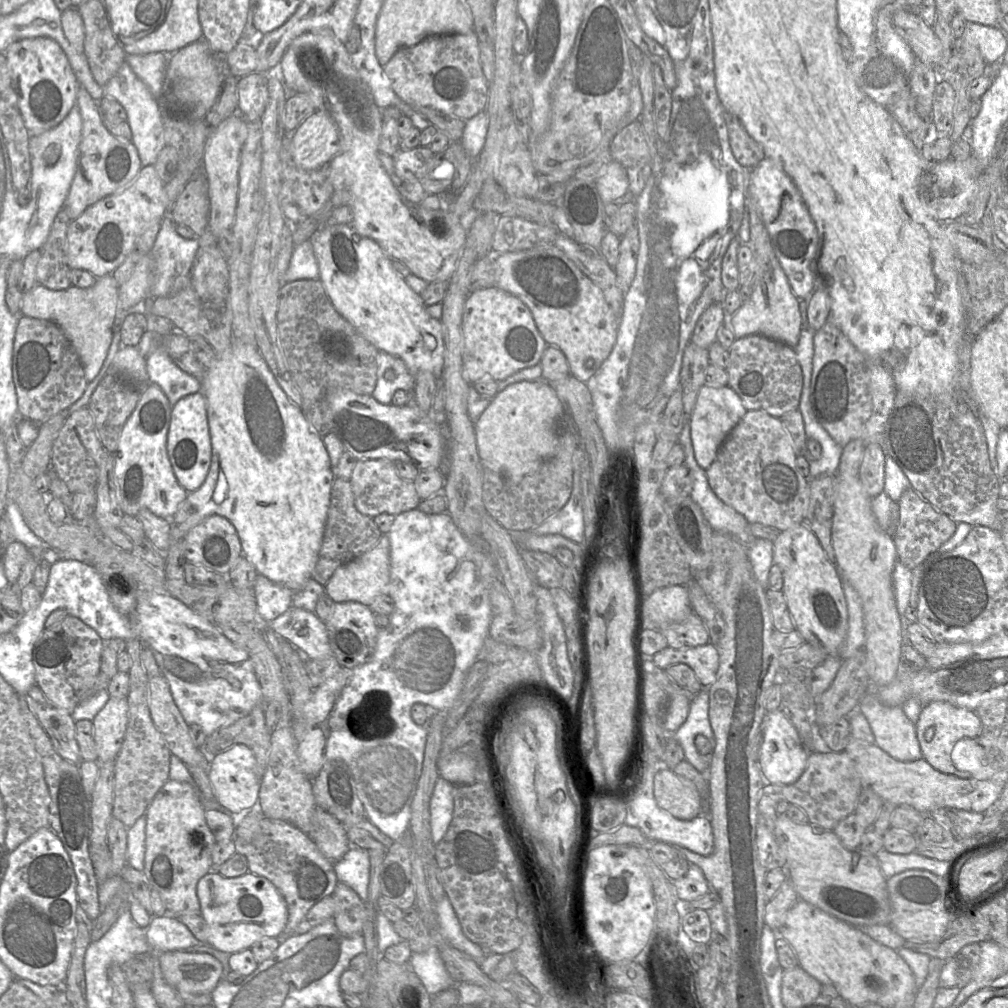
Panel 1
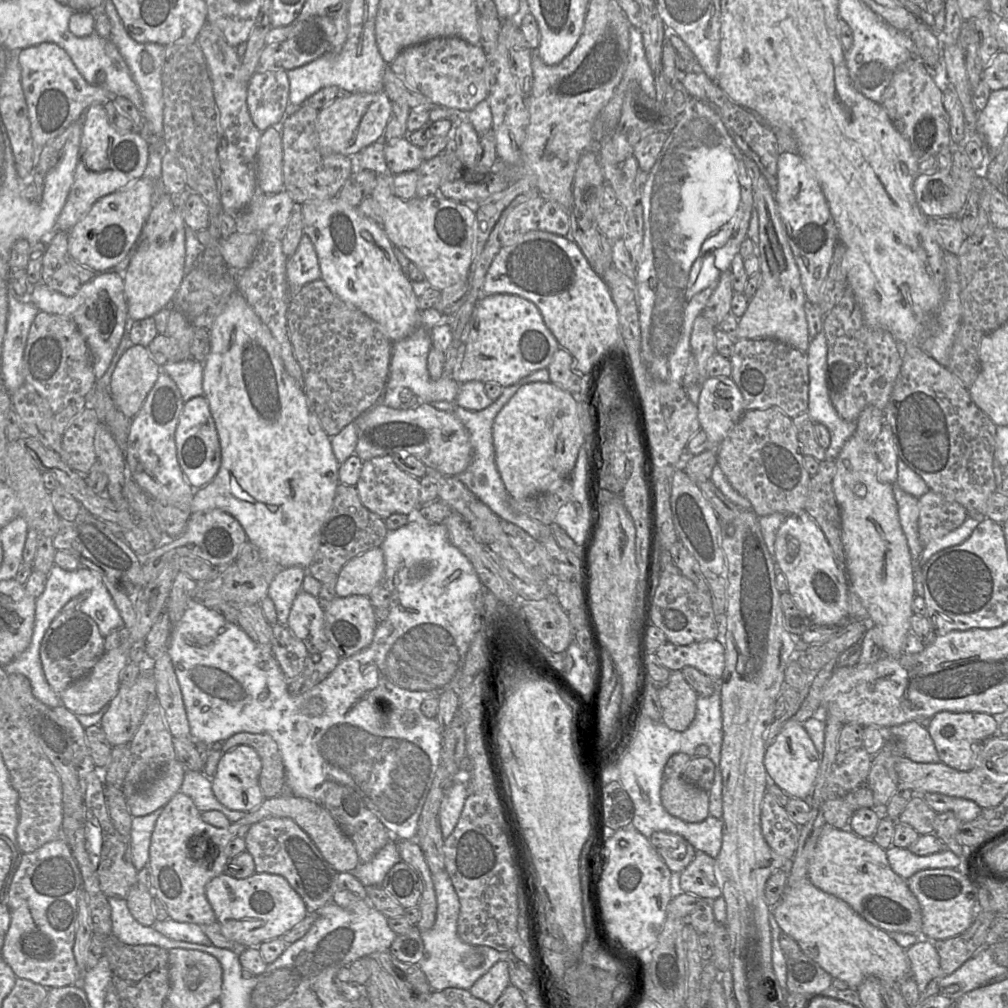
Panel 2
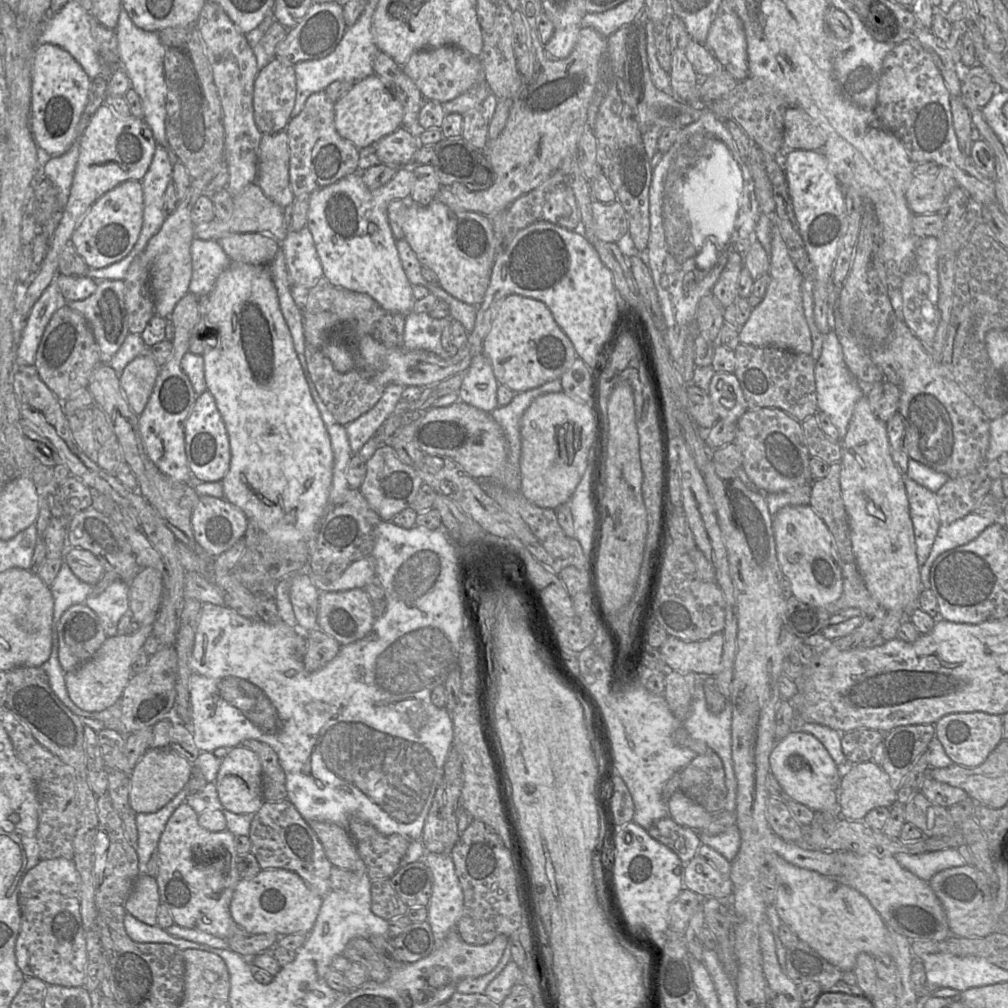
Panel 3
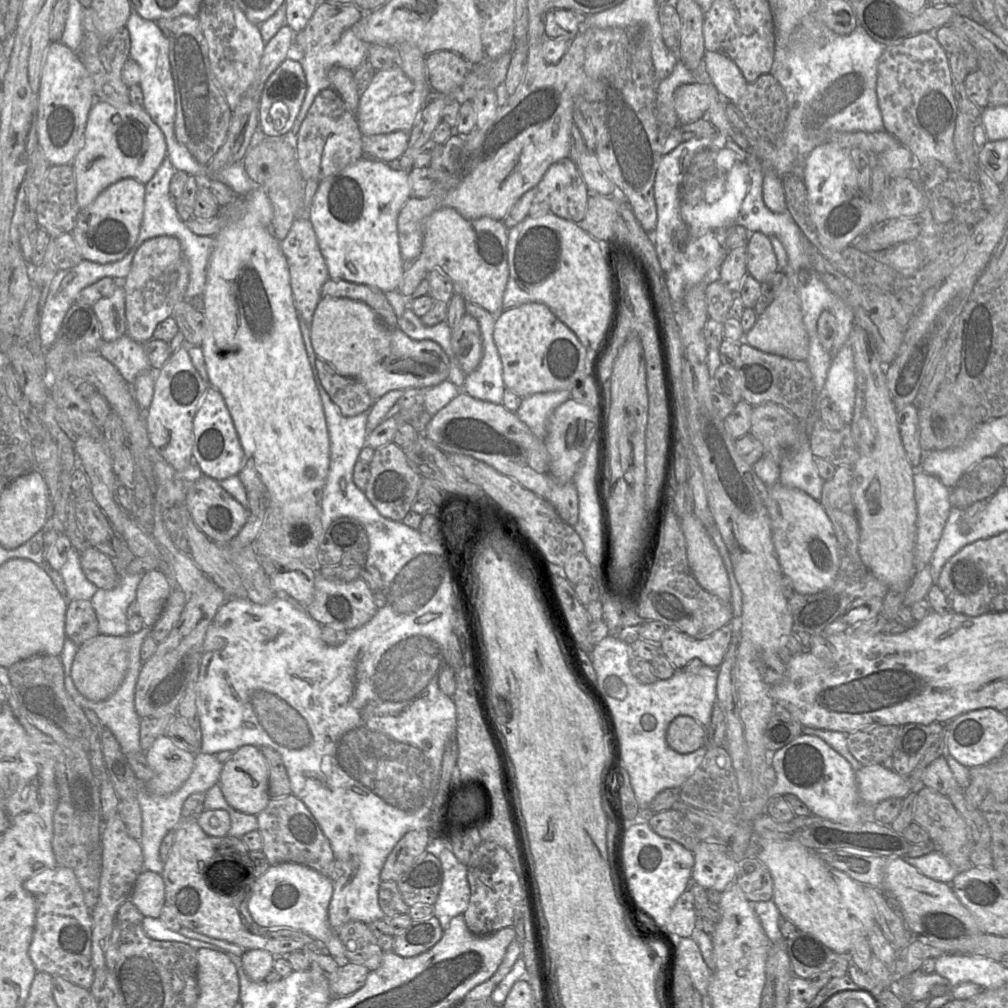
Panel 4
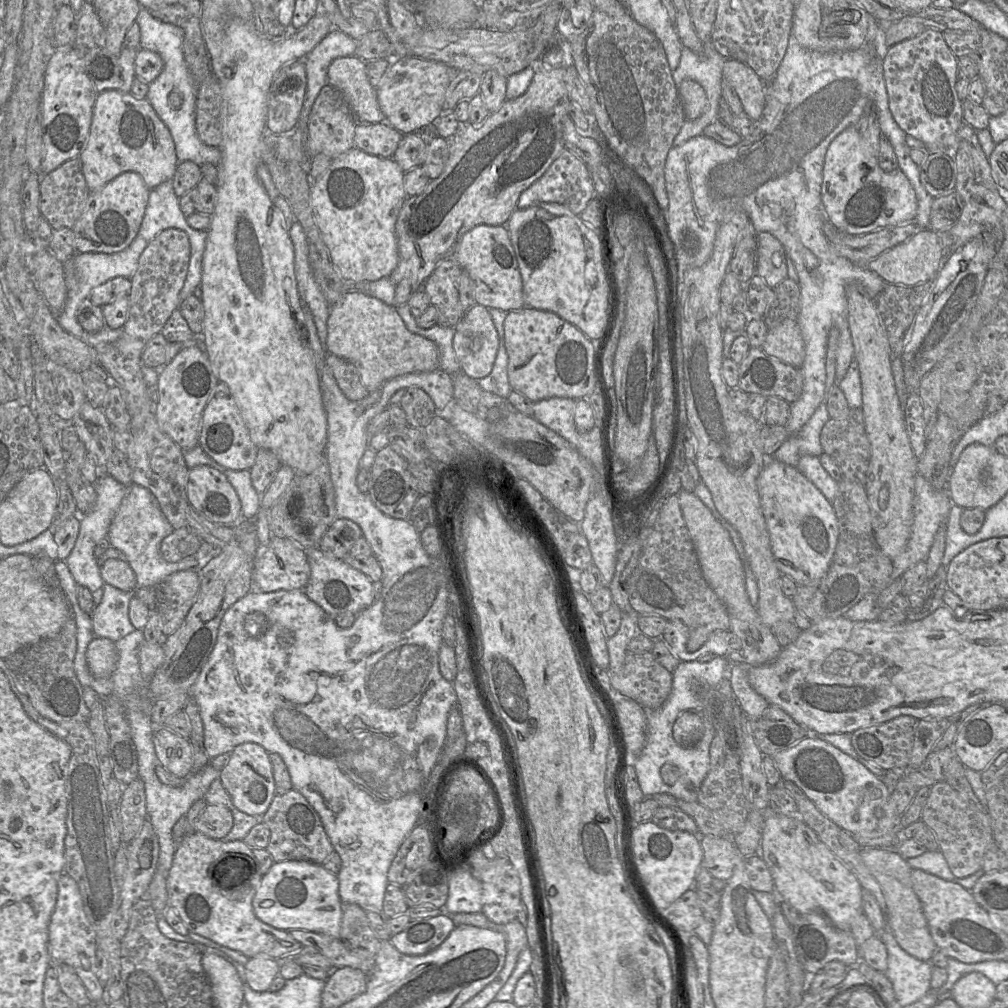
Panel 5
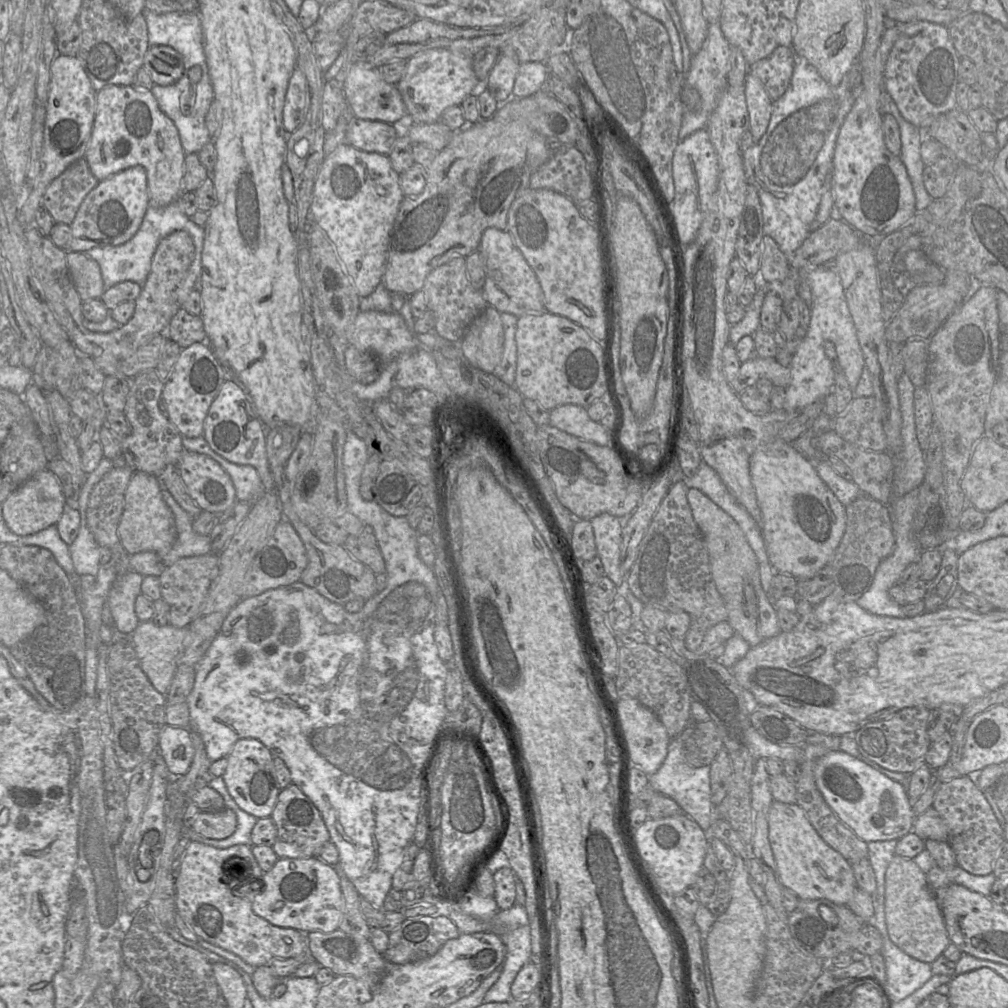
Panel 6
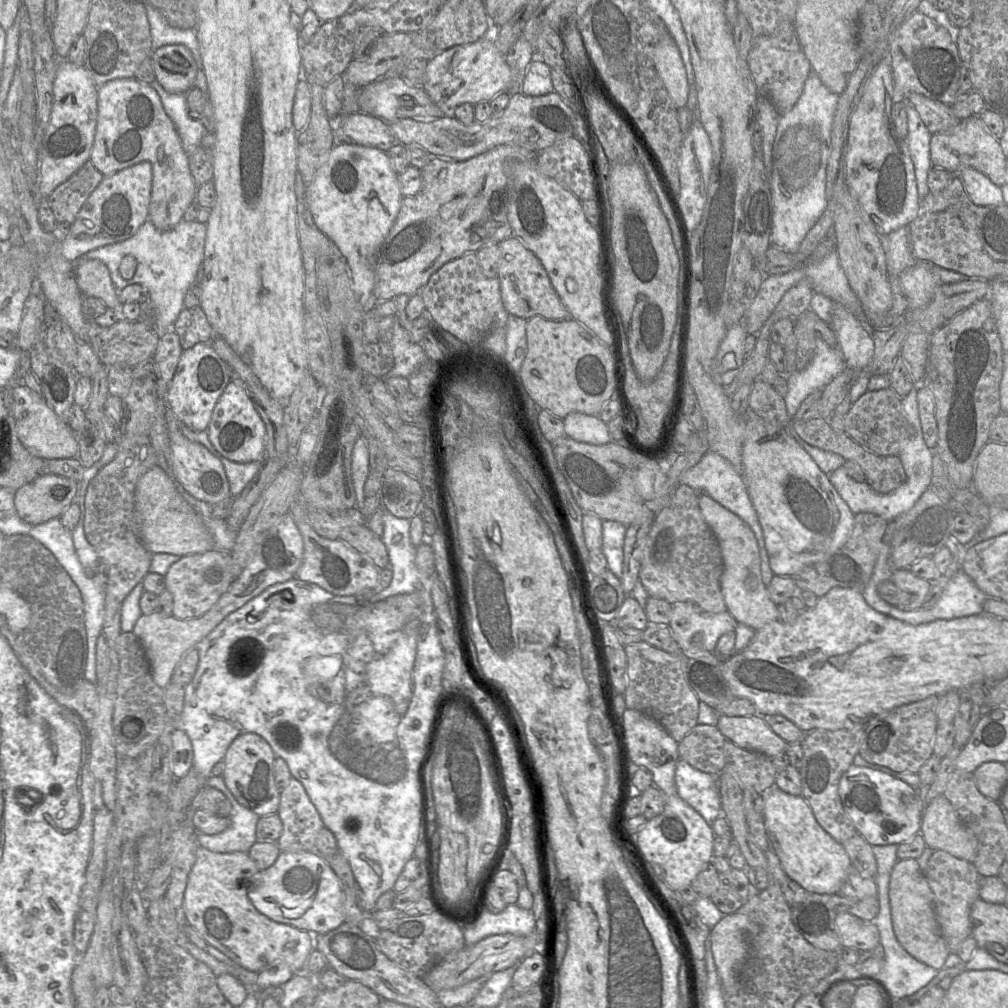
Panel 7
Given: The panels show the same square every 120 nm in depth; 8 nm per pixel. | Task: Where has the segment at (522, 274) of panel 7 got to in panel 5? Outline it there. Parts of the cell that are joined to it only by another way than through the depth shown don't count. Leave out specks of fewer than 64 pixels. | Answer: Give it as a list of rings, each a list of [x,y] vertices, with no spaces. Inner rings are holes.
[[[481,224],[474,227],[462,236],[451,258],[456,260],[473,280],[477,304],[505,312],[525,306],[522,278],[506,225]]]

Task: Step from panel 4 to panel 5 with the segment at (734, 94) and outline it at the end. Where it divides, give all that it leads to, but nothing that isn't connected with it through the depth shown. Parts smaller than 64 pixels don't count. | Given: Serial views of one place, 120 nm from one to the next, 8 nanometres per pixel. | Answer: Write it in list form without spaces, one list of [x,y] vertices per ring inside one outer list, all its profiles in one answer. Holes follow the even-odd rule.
[[[725,59],[722,74],[737,93],[744,112],[758,121],[765,107],[766,83],[749,66],[733,59]]]

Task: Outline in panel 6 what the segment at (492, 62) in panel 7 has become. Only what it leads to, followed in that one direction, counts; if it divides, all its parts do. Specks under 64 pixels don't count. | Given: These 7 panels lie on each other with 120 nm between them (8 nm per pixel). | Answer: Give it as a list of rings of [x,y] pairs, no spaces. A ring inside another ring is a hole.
[[[444,48],[429,49],[408,59],[404,74],[395,86],[409,119],[423,124],[438,122],[447,108],[461,105],[468,96],[477,97],[487,89],[486,82],[479,83],[474,73],[472,58],[457,56]]]

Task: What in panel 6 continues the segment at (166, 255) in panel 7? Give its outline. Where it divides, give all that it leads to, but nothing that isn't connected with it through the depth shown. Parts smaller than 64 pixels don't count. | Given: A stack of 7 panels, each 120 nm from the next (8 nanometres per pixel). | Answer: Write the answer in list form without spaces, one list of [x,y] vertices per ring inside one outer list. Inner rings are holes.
[[[177,201],[166,206],[153,206],[150,204],[139,228],[125,243],[117,246],[95,247],[84,251],[84,253],[99,264],[105,290],[122,281],[132,281],[142,285],[149,274],[151,260],[159,241],[168,234],[178,230],[184,230],[190,234],[195,248],[194,258],[177,290],[177,300],[182,307],[190,292],[195,289],[195,284],[200,278],[205,232],[203,227],[196,225],[185,215]]]

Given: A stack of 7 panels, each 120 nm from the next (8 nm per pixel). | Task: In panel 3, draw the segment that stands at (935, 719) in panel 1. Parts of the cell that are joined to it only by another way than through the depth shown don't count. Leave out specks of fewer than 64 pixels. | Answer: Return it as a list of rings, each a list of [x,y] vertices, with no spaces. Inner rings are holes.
[[[986,712],[948,714],[940,718],[934,727],[935,736],[942,744],[950,759],[955,764],[967,768],[975,768],[981,765],[1003,740],[1002,716]]]

